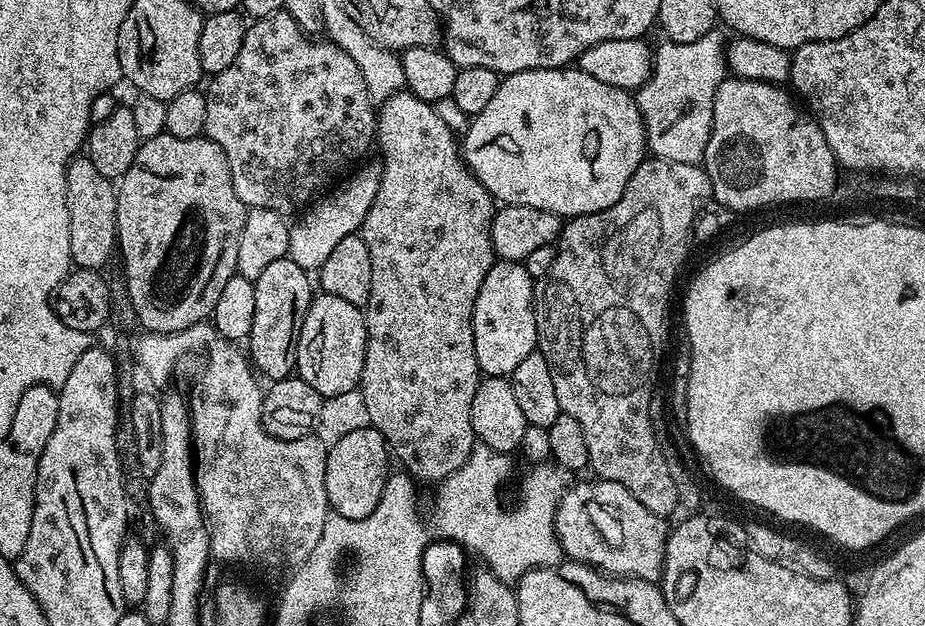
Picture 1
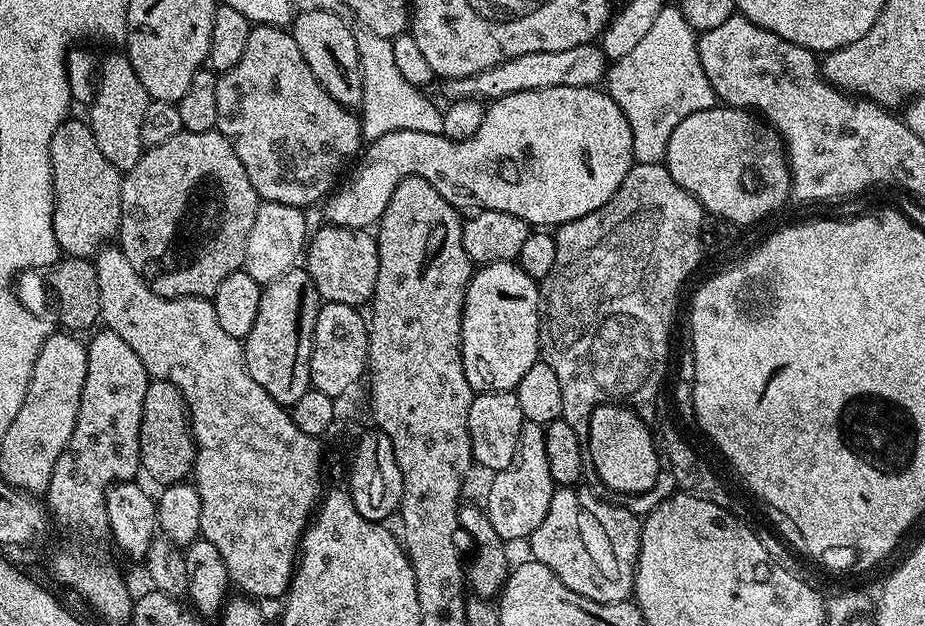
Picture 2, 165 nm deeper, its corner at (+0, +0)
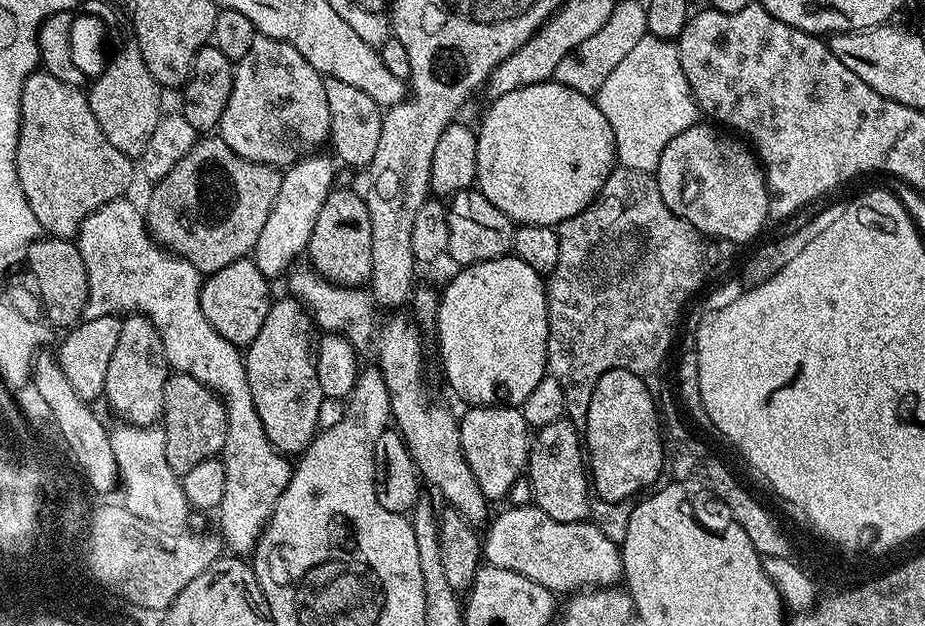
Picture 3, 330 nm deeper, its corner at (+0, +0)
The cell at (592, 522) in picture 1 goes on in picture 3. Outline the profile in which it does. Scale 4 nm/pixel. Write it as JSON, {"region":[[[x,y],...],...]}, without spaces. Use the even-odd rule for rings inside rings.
{"region":[[[508,506],[505,512],[495,516],[496,513],[487,525],[488,533],[483,533],[482,536],[483,559],[495,568],[514,570],[514,574],[522,574],[557,594],[575,594],[590,588],[607,588],[621,579],[624,570],[624,563],[620,560],[621,545],[615,544],[593,522],[554,522],[550,514],[542,514],[542,510],[535,506]]]}

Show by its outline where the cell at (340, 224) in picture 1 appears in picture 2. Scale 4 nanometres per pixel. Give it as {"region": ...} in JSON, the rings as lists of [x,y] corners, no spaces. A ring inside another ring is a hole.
{"region":[[[554,86],[542,90],[522,90],[518,94],[510,94],[509,96],[503,96],[501,100],[491,101],[485,107],[482,126],[478,126],[478,130],[473,136],[465,140],[452,140],[443,134],[421,134],[418,130],[394,130],[390,134],[382,134],[382,138],[371,141],[363,149],[362,155],[355,161],[354,167],[351,169],[351,172],[353,171],[352,177],[348,181],[345,179],[327,197],[326,203],[323,205],[323,208],[325,207],[324,216],[328,224],[333,224],[339,228],[371,229],[373,226],[379,225],[382,214],[388,205],[388,200],[394,194],[398,182],[402,182],[406,176],[417,175],[426,178],[426,182],[430,182],[430,186],[434,186],[434,190],[438,190],[438,194],[442,194],[442,198],[446,198],[446,202],[450,202],[457,210],[489,208],[506,214],[514,214],[525,220],[529,226],[559,226],[571,220],[582,218],[586,214],[598,210],[606,202],[610,202],[610,198],[618,190],[618,186],[622,186],[622,182],[632,168],[633,163],[630,122],[626,122],[626,114],[622,114],[618,102],[614,102],[614,98],[610,98],[607,91],[601,90],[599,87],[579,88],[578,86]]]}

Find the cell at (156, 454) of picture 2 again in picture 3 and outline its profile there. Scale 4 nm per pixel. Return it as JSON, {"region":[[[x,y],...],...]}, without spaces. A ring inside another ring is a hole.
{"region":[[[184,373],[169,375],[164,391],[162,427],[168,465],[177,474],[194,470],[198,462],[219,457],[224,451],[228,429],[224,401],[212,389]]]}

